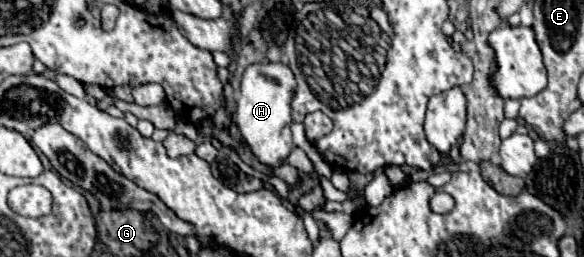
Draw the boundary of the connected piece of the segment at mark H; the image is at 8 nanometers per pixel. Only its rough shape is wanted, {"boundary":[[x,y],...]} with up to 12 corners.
{"boundary":[[252,64],[234,122],[252,154],[280,166],[294,148],[284,64]]}

